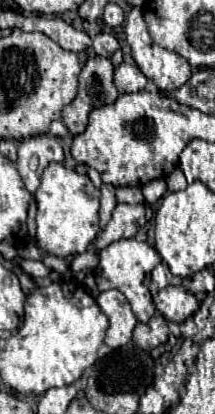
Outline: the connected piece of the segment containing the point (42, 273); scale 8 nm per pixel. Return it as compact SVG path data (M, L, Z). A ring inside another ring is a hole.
M20 259L19 266L25 273L34 278L48 277L50 274L50 269L44 266L41 261Z

